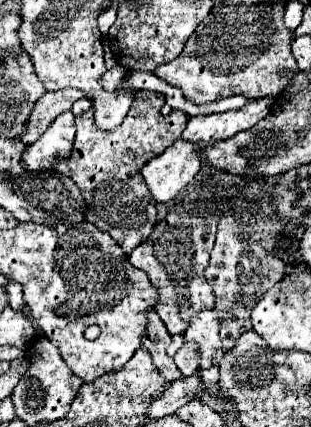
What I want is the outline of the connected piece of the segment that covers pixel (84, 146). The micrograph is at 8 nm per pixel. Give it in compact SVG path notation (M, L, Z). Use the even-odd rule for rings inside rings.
M120 83L118 87L132 91L134 95L126 119L114 131L102 131L94 123L94 109L78 115L74 151L70 159L56 161L56 171L70 177L82 191L88 207L86 219L102 231L108 231L128 255L150 235L156 223L156 203L150 199L146 183L142 183L140 169L146 161L160 155L166 147L180 139L190 117L184 111L170 111L170 115L162 115L162 107L166 103L162 93L134 89L130 83Z

